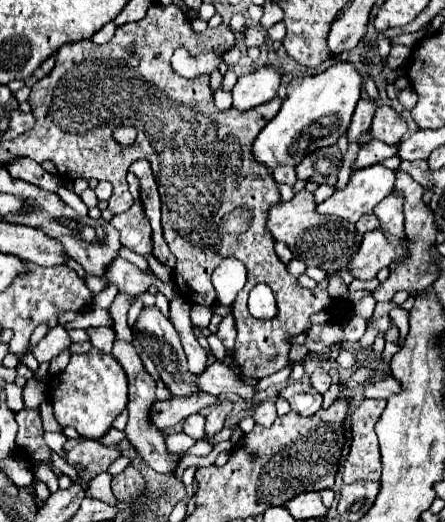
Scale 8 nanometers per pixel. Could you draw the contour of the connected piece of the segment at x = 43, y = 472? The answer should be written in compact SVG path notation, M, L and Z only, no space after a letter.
M38 463L33 469L35 478L46 483L51 493L55 493L58 489L58 476L53 472L47 463Z

